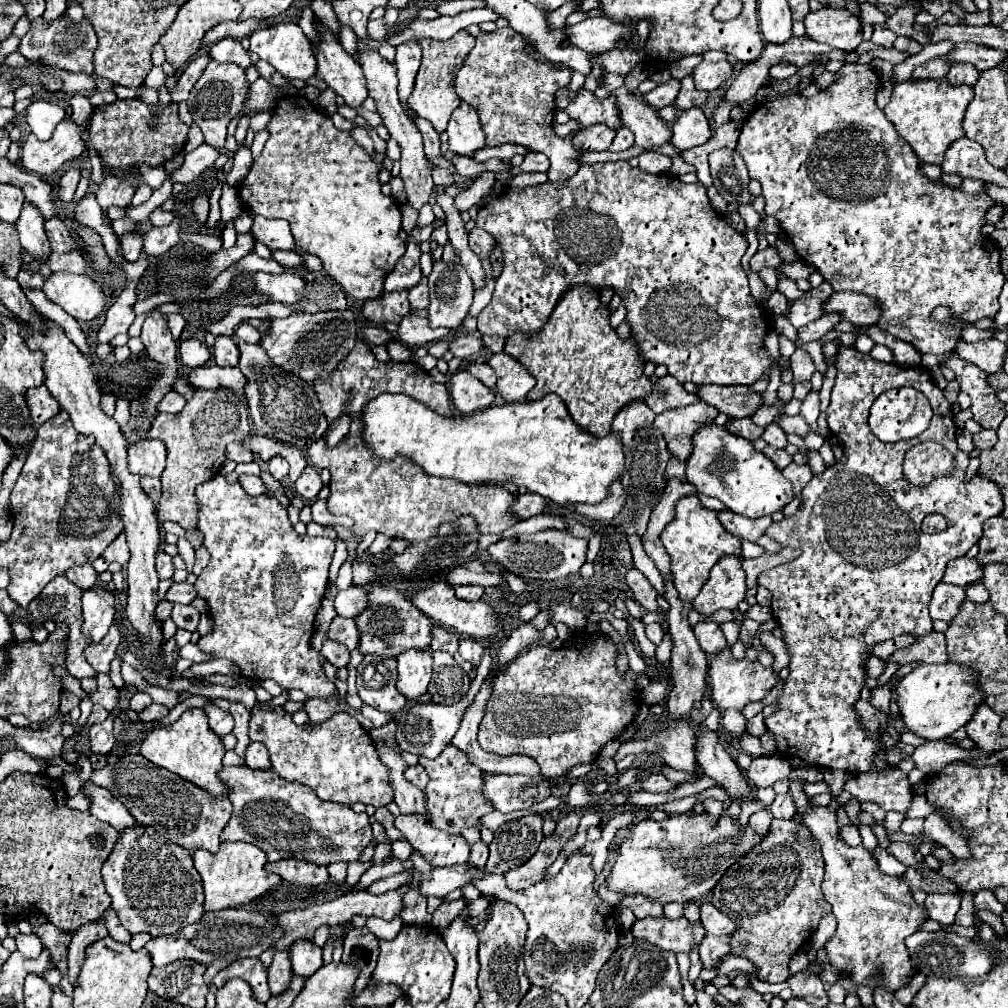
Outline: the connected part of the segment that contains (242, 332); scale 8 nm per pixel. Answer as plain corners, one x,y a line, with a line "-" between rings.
243,322
243,324
239,324
239,326
235,328
235,336
239,336
239,338
245,340
245,342
251,342
251,344
257,344
257,342
261,340
259,330
253,328
253,326
247,324
247,322

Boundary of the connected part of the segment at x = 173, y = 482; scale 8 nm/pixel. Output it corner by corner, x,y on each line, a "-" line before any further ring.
197,390
193,398
185,404
179,418
173,414
159,412
147,430
149,438
159,438
167,446
167,466
161,474
161,500
157,504
157,518
161,522
179,522
185,530
197,528
199,502
195,498
195,488
209,478
213,478
225,460
225,444
239,442
251,434
249,412
243,396
229,390

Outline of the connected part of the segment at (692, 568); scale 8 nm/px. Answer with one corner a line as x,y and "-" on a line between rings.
697,494
679,498
675,506
675,518
661,532
661,542
671,556
671,574
679,598
687,602
691,602
699,594
717,558
721,558
723,554
741,554
741,538
729,534
719,522
717,512
705,508

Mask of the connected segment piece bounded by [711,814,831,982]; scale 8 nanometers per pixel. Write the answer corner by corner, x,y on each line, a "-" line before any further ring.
793,816
793,818
789,818
789,820
779,820
779,818
775,818
773,822
771,822
771,830
769,830
769,836
765,836
757,846
753,846
747,854
743,854
743,856
739,856
737,858
737,862
733,864
733,868
729,868
723,876
721,876
721,880
715,884
715,888
713,888
713,898
711,898
711,902
713,902
713,906
715,908
719,908
721,912
725,912
735,924
737,924
737,930
731,934
731,952
735,954
735,956
743,956
743,958
747,958
747,960
751,960
755,966
757,966
757,976
759,976
759,980
767,980
767,982
785,982
787,980
787,976
789,976
789,960
791,960
791,956
797,952
797,950
801,950
803,948
803,944
807,944
809,940
811,940
811,936
813,936
813,932
817,930
817,926
819,926
819,920
823,918
823,916
827,916
827,914
831,914
831,904
825,900
825,896
823,896
823,892
821,892
821,882
823,882
823,856
821,856
821,846
817,844
817,840
813,840
813,836
809,836
809,830
805,828
805,824
801,822
801,816

